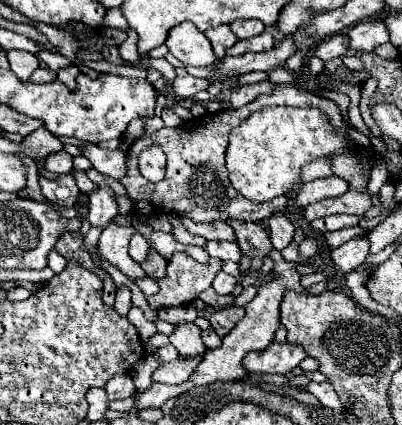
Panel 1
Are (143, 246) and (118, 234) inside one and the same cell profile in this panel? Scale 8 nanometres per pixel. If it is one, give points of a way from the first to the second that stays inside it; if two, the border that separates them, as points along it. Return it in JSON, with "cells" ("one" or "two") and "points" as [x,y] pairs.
{"cells":"two","points":[[136,232],[132,236],[132,239],[130,240],[129,255],[133,258],[133,261],[136,261],[137,263],[141,264]]}

